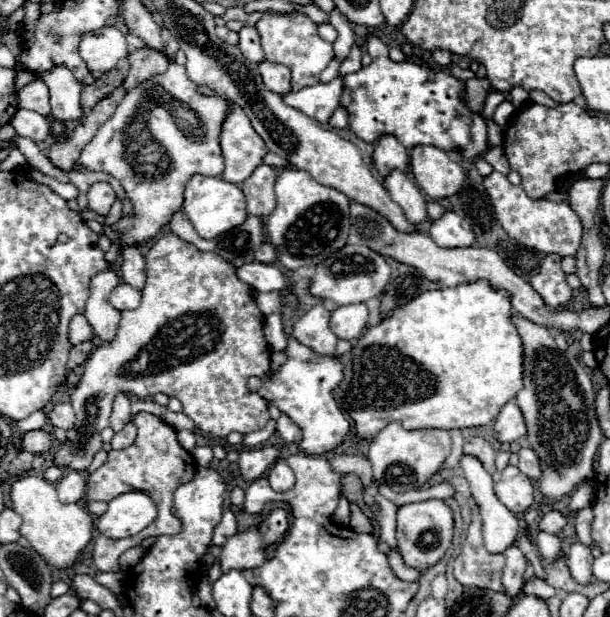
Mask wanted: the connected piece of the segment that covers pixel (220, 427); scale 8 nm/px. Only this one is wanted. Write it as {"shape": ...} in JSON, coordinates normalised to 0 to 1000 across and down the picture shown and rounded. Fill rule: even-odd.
{"shape":[[[285,378],[262,384],[239,410],[239,465],[233,468],[230,498],[220,504],[200,504],[190,546],[164,556],[148,572],[131,618],[115,634],[125,686],[121,695],[108,699],[108,715],[95,721],[89,734],[89,754],[121,763],[141,763],[148,757],[154,734],[170,721],[164,702],[180,686],[180,663],[193,634],[226,643],[249,643],[256,637],[289,643],[302,660],[298,669],[308,673],[331,699],[351,708],[370,708],[380,699],[413,702],[436,692],[443,679],[439,656],[423,640],[410,640],[403,627],[403,614],[410,608],[433,608],[443,595],[443,562],[433,546],[430,520],[433,511],[416,491],[413,468],[390,452],[384,429],[374,420],[361,417],[357,410],[328,407]],[[233,569],[246,575],[246,595],[226,605],[216,598],[216,588]]]}

